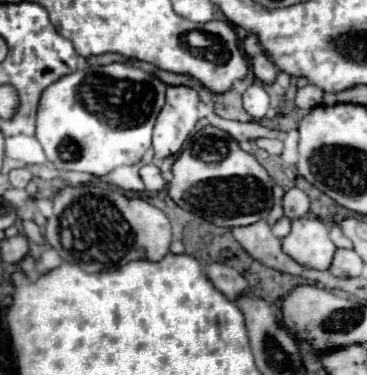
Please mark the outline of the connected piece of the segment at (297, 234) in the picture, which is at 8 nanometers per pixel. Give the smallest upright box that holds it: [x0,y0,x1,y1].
[283,219,337,269]

